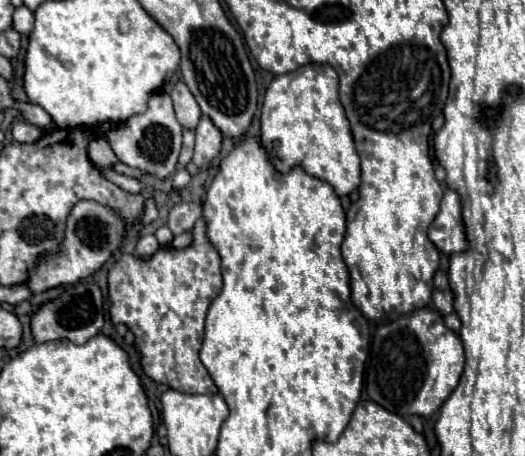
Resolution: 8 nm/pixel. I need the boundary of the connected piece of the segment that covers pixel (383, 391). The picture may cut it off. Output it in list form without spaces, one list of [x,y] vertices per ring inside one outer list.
[[[426,305],[376,327],[366,365],[366,391],[372,401],[392,413],[430,417],[458,385],[462,367],[462,341],[446,327],[440,311]]]

